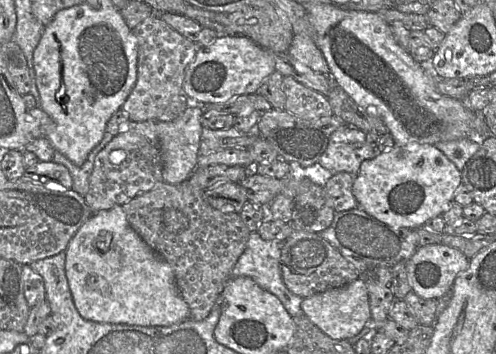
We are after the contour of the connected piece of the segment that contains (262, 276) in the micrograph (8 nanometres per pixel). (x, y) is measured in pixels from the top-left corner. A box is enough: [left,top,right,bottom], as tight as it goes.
[232,232,304,316]

